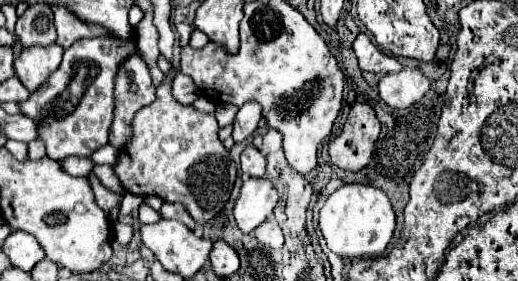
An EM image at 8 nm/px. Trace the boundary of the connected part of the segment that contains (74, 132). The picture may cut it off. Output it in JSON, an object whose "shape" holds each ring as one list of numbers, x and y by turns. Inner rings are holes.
{"shape":[[115,37,80,39,64,51,60,69,52,73,42,87,30,93,26,101,18,103,20,113,36,121,38,139,46,143,46,153,50,159,64,161,70,155,90,157,96,149,109,143,110,125,114,117,114,79,122,61,133,53,140,54,136,42,131,44],[78,71,86,71,82,97,74,97,68,89]]}

